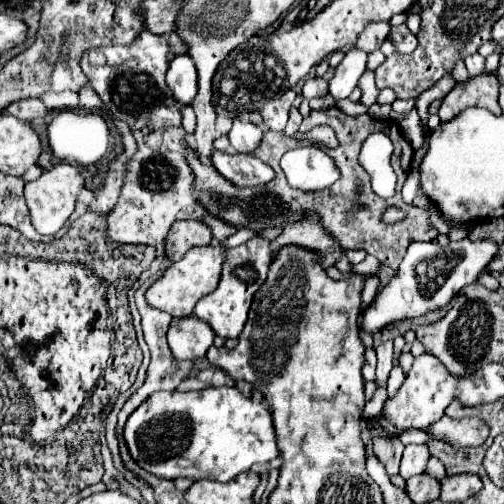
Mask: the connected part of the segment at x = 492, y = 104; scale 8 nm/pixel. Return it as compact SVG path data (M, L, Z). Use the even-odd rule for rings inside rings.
M484 72L480 76L474 76L466 82L456 84L444 98L440 106L440 120L446 122L454 118L458 112L462 112L468 106L482 106L488 108L494 114L502 114L502 108L498 104L498 80L496 74Z

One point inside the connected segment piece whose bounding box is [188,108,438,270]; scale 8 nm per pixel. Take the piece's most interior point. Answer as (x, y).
(255, 208)

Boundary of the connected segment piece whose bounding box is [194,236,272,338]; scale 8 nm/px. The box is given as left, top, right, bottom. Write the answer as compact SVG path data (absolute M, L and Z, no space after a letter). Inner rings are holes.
M256 236L236 248L230 248L218 288L214 292L210 292L208 296L200 298L200 302L196 304L194 314L200 320L208 322L218 336L222 336L222 338L238 338L240 336L244 322L248 318L252 296L266 280L266 272L270 266L270 244L272 244L270 238Z

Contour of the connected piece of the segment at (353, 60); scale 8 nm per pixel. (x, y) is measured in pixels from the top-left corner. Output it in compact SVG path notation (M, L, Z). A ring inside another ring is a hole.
M348 48L344 52L344 60L336 66L334 78L330 80L330 94L336 100L348 98L352 94L360 76L366 72L366 60L368 54L360 52L358 48Z

